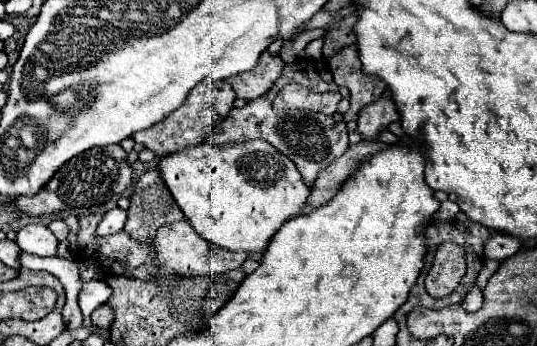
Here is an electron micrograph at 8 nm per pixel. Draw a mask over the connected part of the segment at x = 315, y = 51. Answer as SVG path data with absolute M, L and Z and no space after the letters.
M314 39L314 41L310 41L308 45L306 45L306 55L310 57L310 59L314 59L314 61L320 61L322 59L322 45L324 45L324 41L322 39Z

